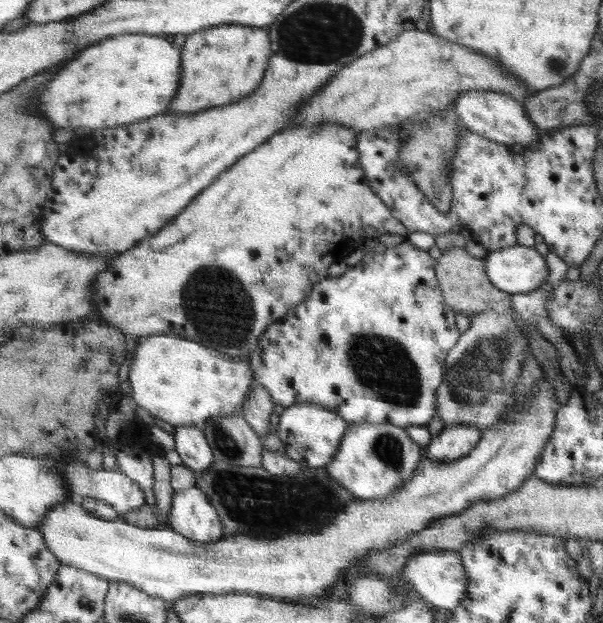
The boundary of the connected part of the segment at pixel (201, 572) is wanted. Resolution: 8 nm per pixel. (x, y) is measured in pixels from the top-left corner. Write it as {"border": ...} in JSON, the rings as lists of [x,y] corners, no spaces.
{"border":[[[545,376],[538,383],[538,388],[534,389],[527,411],[513,413],[510,420],[487,428],[482,432],[482,439],[478,441],[477,447],[467,456],[446,462],[431,461],[427,458],[422,461],[413,479],[393,495],[357,500],[347,504],[345,508],[342,505],[341,512],[329,524],[314,532],[291,532],[277,536],[277,539],[235,535],[225,536],[217,542],[203,543],[184,537],[169,525],[147,528],[133,525],[122,516],[114,520],[95,517],[79,502],[65,503],[62,507],[55,506],[35,528],[44,535],[49,549],[57,554],[63,564],[75,566],[109,581],[126,581],[147,595],[167,601],[202,594],[257,593],[281,602],[310,603],[327,598],[331,593],[329,589],[335,585],[335,579],[341,575],[341,569],[358,565],[358,561],[368,553],[395,546],[412,533],[423,531],[435,519],[461,513],[478,501],[501,499],[521,488],[533,475],[536,465],[542,459],[543,450],[554,431],[559,407],[561,405],[556,402],[553,386]]]}

